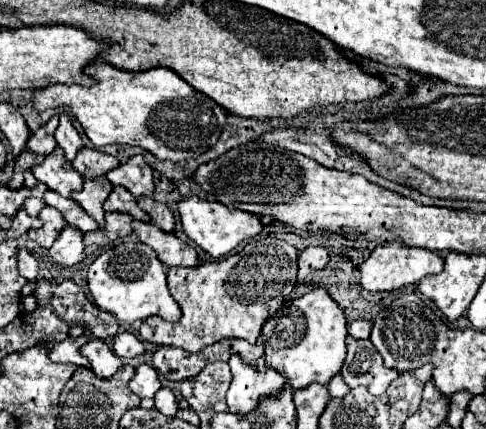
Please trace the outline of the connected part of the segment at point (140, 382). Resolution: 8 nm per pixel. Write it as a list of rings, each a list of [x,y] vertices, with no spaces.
[[[142,363],[136,367],[136,375],[130,381],[130,391],[134,391],[138,397],[154,397],[154,393],[160,389],[160,379],[154,367]]]

